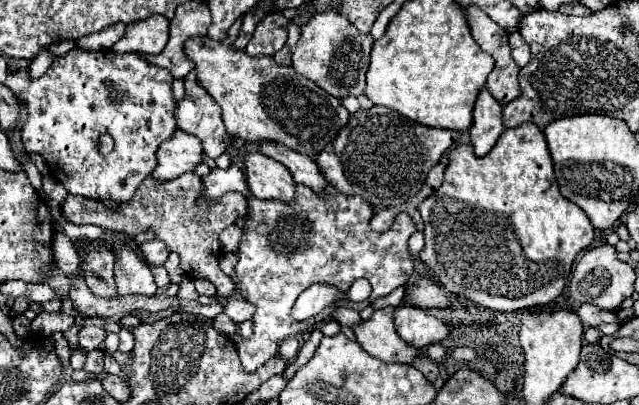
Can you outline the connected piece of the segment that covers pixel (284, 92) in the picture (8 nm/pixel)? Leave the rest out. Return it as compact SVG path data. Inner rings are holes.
M238 18L222 42L198 36L184 44L184 54L194 62L198 82L222 108L222 120L232 136L242 136L246 142L254 144L274 140L314 158L348 122L348 110L338 98L330 96L290 66L278 66L272 56L254 58L236 50L232 44L238 38L240 26L242 22Z

